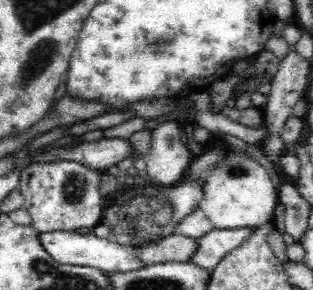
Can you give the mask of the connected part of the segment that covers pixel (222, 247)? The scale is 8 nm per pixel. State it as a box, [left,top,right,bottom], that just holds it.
[189,229,254,273]

